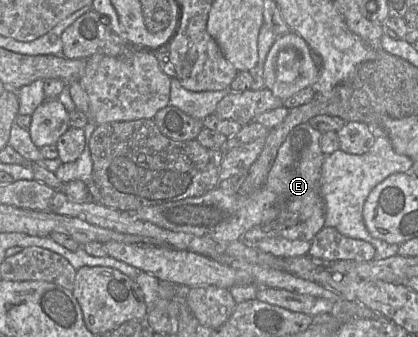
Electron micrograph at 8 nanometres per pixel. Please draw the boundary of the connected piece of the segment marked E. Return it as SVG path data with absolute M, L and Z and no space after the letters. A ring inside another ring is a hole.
M308 123L296 126L278 149L264 187L277 195L277 218L248 230L242 240L248 245L271 237L311 241L325 226L325 204L320 192L321 167L325 158L320 148L321 132Z

